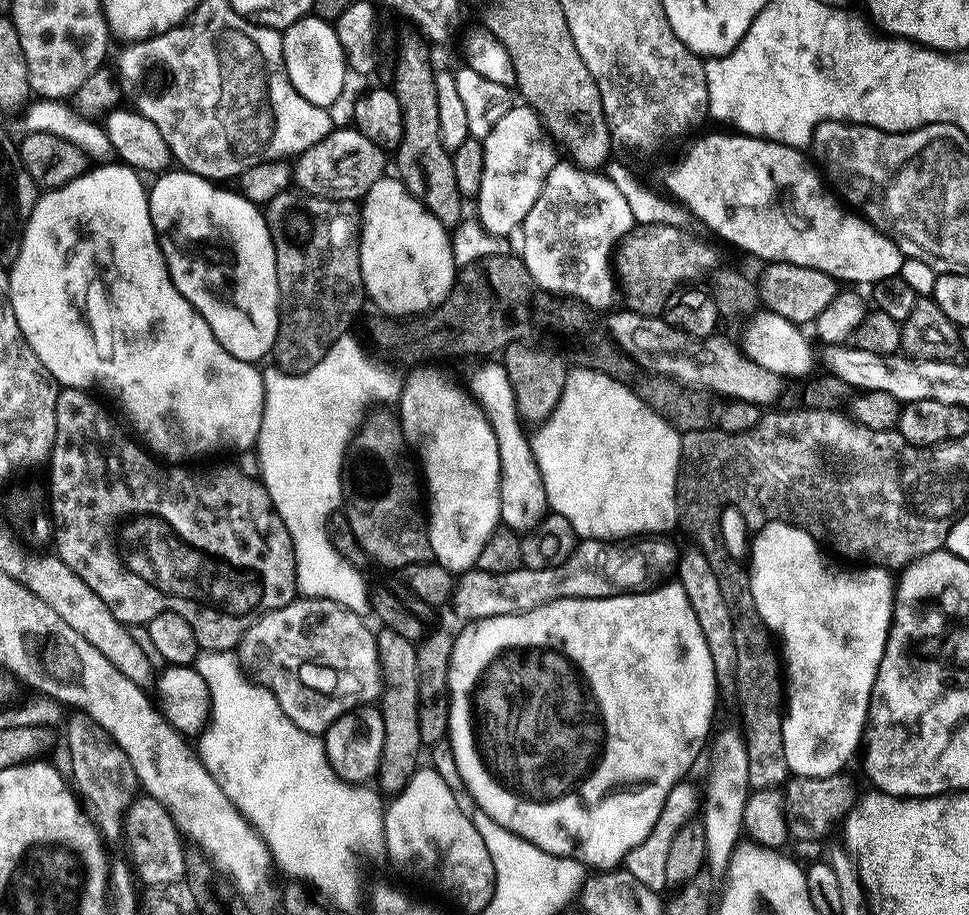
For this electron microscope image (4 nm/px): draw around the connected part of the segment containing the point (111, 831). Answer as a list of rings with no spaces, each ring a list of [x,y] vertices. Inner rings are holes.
[[[79,714],[68,724],[68,752],[72,755],[72,776],[79,795],[88,799],[91,815],[105,841],[119,841],[124,817],[138,790],[138,781],[123,750],[112,740],[102,725],[87,714]]]

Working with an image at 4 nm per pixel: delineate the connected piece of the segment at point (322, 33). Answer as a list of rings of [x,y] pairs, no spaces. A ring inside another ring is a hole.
[[[311,14],[302,17],[283,29],[284,69],[290,82],[306,102],[319,108],[331,109],[332,103],[344,92],[344,51],[338,42],[335,27],[327,20],[319,20]]]

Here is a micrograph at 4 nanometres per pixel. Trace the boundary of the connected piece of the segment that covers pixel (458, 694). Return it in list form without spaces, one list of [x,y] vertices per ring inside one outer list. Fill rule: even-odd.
[[[665,582],[650,592],[633,592],[623,596],[611,596],[601,600],[555,600],[549,604],[538,606],[529,612],[519,612],[513,616],[495,616],[469,623],[461,630],[460,636],[455,637],[452,646],[452,657],[450,658],[450,668],[448,670],[448,735],[447,743],[452,743],[452,760],[456,763],[456,768],[460,771],[460,780],[468,787],[468,792],[472,795],[475,807],[481,812],[485,812],[494,822],[498,822],[506,830],[518,834],[523,840],[546,850],[555,856],[570,856],[574,860],[592,870],[612,870],[623,865],[624,859],[628,857],[628,852],[644,841],[650,834],[654,822],[658,822],[658,814],[662,814],[662,806],[670,794],[670,790],[675,784],[681,783],[682,778],[692,768],[692,763],[700,756],[700,747],[707,745],[710,740],[712,728],[712,715],[718,710],[718,700],[708,700],[708,696],[718,696],[718,685],[714,674],[714,662],[708,659],[708,647],[706,638],[700,636],[698,618],[694,618],[694,610],[686,598],[684,588],[678,582]]]

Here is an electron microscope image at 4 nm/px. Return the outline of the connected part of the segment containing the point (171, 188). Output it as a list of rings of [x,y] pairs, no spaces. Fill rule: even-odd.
[[[168,170],[163,174],[157,175],[155,180],[156,185],[153,188],[151,185],[148,192],[148,209],[150,210],[152,225],[156,227],[156,239],[160,241],[160,248],[164,251],[164,261],[174,286],[178,286],[180,293],[195,306],[198,314],[202,314],[202,318],[210,326],[214,338],[218,338],[220,345],[231,356],[239,360],[260,362],[263,356],[267,357],[271,353],[278,334],[278,326],[280,325],[280,291],[278,290],[278,274],[276,273],[276,259],[274,258],[274,242],[270,238],[270,230],[268,229],[268,223],[264,220],[263,211],[242,196],[239,191],[232,190],[232,192],[227,192],[224,186],[219,183],[204,180],[193,172]]]

